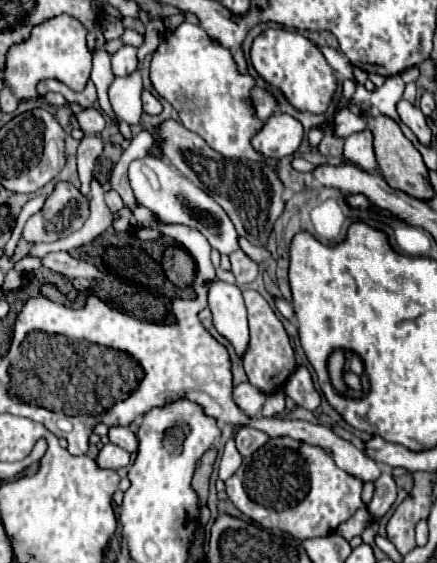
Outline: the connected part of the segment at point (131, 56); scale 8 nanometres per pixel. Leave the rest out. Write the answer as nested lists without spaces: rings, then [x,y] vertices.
[[[124,45],[112,55],[112,71],[116,77],[124,77],[124,75],[132,73],[136,69],[136,65],[138,65],[136,47],[132,47],[132,45]]]

